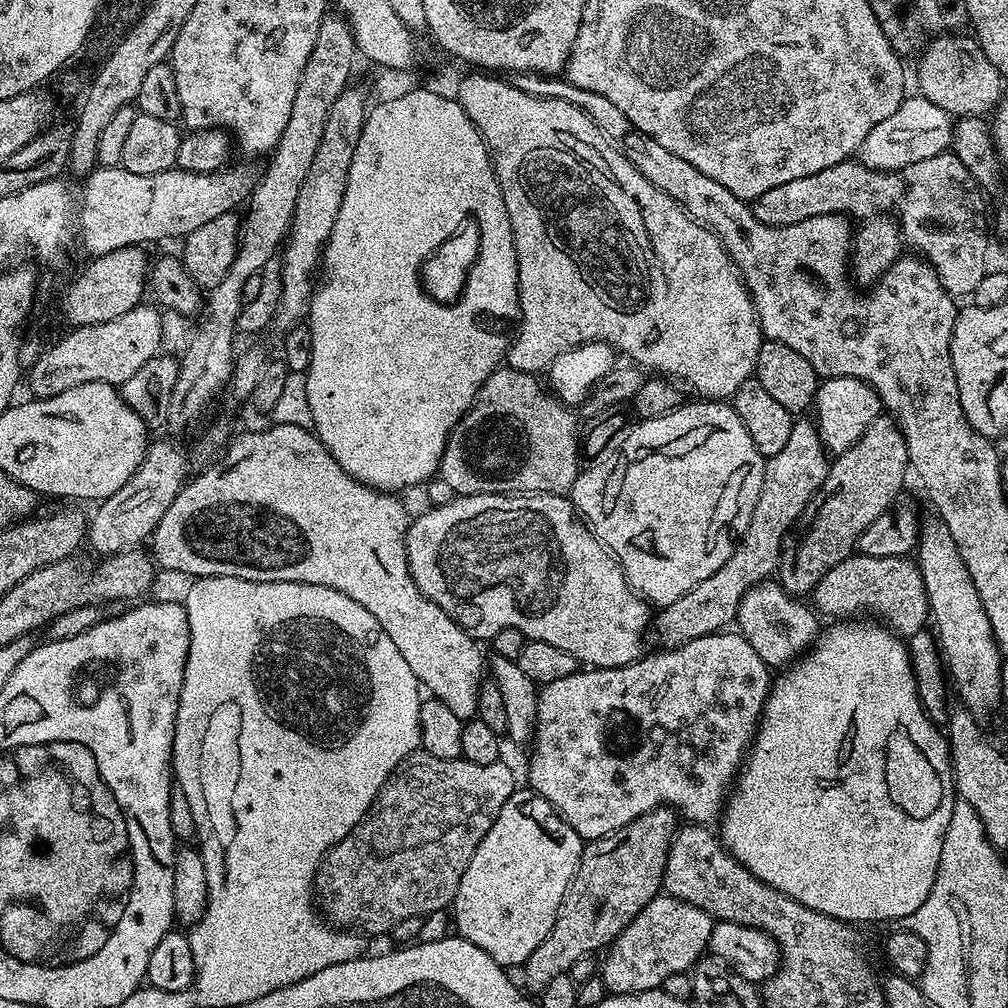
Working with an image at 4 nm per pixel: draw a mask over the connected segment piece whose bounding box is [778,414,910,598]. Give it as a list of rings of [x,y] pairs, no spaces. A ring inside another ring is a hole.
[[[881,414],[878,418],[874,418],[874,422],[870,422],[870,426],[866,426],[866,434],[862,434],[862,438],[858,438],[858,442],[850,446],[850,450],[839,453],[829,463],[826,482],[822,482],[820,491],[815,497],[814,507],[811,509],[812,517],[810,512],[807,517],[808,525],[805,526],[804,533],[801,534],[800,541],[792,552],[792,561],[789,564],[788,561],[781,563],[778,569],[780,587],[793,598],[803,597],[803,592],[804,595],[811,593],[812,588],[818,586],[818,582],[822,582],[822,574],[834,570],[838,562],[842,562],[857,551],[856,543],[862,530],[866,530],[866,526],[870,526],[870,522],[874,522],[878,514],[882,514],[897,503],[899,496],[896,495],[904,484],[904,475],[909,475],[909,472],[906,438],[900,433],[900,427],[891,416]]]

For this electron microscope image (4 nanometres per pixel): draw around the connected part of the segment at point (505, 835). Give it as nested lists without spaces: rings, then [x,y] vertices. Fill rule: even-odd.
[[[531,790],[512,792],[510,798],[506,798],[506,806],[498,810],[494,826],[486,830],[486,838],[478,842],[478,850],[474,850],[474,858],[470,858],[470,866],[466,866],[462,882],[458,882],[456,898],[450,905],[451,911],[456,911],[455,931],[465,940],[474,942],[478,950],[486,950],[494,962],[502,966],[522,966],[530,954],[542,946],[542,938],[550,934],[570,882],[578,870],[584,846],[585,841],[556,813],[554,806],[546,802],[546,798]]]

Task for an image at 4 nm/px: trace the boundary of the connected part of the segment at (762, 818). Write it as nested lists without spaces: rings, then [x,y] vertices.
[[[832,622],[832,624],[823,629],[820,635],[816,637],[815,644],[807,649],[799,658],[787,665],[786,670],[779,673],[780,676],[771,681],[768,690],[768,701],[764,704],[764,712],[760,716],[760,727],[756,729],[756,736],[752,740],[752,747],[744,763],[738,773],[738,779],[733,783],[727,797],[722,815],[719,817],[718,835],[721,844],[725,850],[738,862],[742,862],[742,866],[750,872],[754,878],[758,878],[766,886],[770,886],[774,890],[778,890],[782,894],[786,894],[790,898],[794,898],[794,902],[802,902],[802,906],[810,906],[810,910],[818,910],[827,916],[833,916],[845,922],[857,922],[856,920],[900,920],[907,921],[910,914],[914,914],[914,910],[918,910],[918,906],[922,906],[922,902],[926,902],[926,898],[930,894],[930,890],[934,886],[934,878],[938,874],[938,866],[942,858],[942,842],[946,838],[946,830],[950,826],[950,814],[954,814],[954,806],[957,802],[956,782],[952,774],[952,761],[950,759],[950,749],[945,733],[933,722],[924,712],[922,702],[916,693],[916,683],[914,682],[914,672],[912,663],[908,657],[907,643],[901,637],[897,636],[891,628],[883,623],[876,624],[852,624],[856,622]]]

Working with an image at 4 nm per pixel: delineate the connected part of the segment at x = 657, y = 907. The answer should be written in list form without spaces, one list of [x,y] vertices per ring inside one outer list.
[[[667,894],[656,896],[612,941],[607,949],[608,957],[605,958],[604,964],[602,960],[598,976],[604,981],[607,991],[612,994],[650,992],[659,989],[670,974],[687,973],[696,961],[705,955],[713,923],[706,910],[698,910],[698,906],[690,906],[690,902],[682,902]]]

